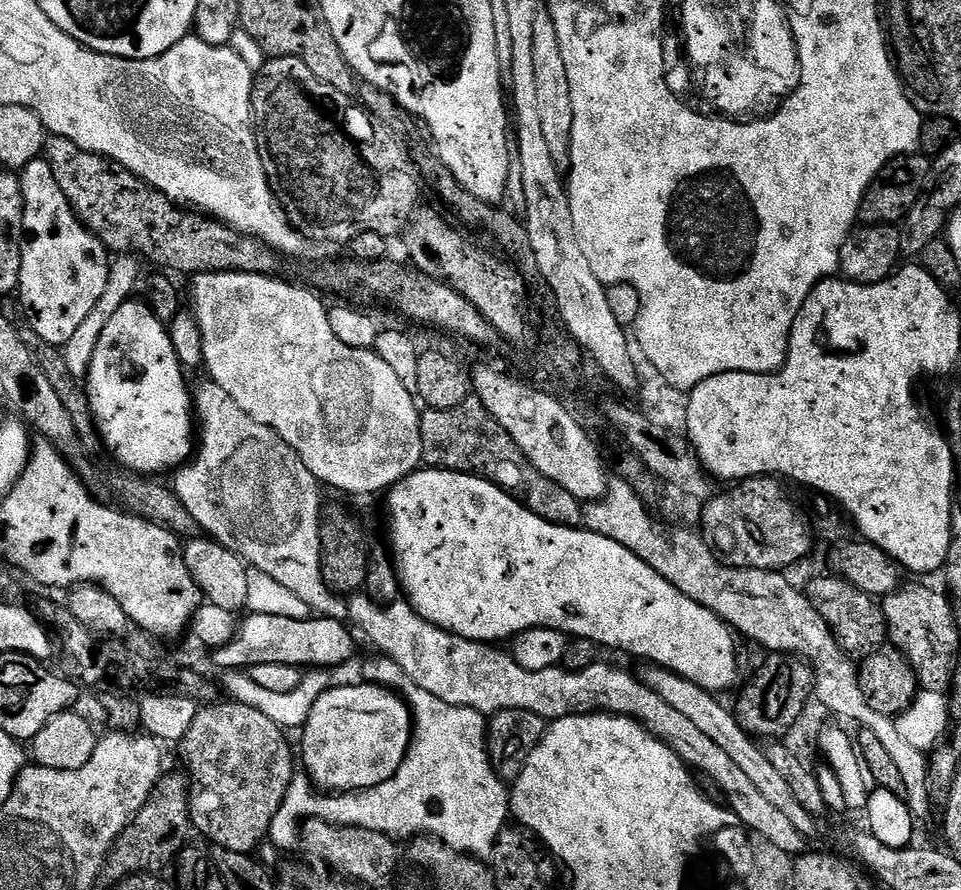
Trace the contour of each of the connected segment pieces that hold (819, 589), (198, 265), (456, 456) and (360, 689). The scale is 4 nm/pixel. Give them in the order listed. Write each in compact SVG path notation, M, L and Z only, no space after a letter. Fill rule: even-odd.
M827 575L810 581L808 588L806 587L806 595L814 610L822 614L832 633L843 644L844 651L849 654L868 654L873 650L883 649L888 640L888 624L884 621L884 609L877 597L863 592L841 576Z
M49 135L45 139L42 156L48 161L62 194L66 194L76 215L84 221L88 231L93 232L104 243L109 253L139 254L145 261L146 259L153 260L156 266L163 266L165 269L177 268L180 272L188 272L187 274L202 272L272 274L277 271L275 268L278 253L275 248L271 248L256 236L245 236L243 232L234 230L220 220L197 214L187 207L175 204L170 198L166 198L166 194L154 190L145 180L141 180L139 176L135 176L121 164L109 160L107 156L99 156L90 150L82 150L74 146L74 142L54 135Z
M470 398L462 406L450 410L427 409L420 417L422 434L422 461L429 468L445 468L447 472L465 472L497 484L519 504L538 514L546 522L578 528L584 522L584 504L570 490L562 490L558 482L550 482L546 474L538 471L518 450L514 438L502 430L498 418L482 406L482 402Z
M344 684L341 688L329 687L321 694L318 702L310 710L310 718L304 723L304 741L300 748L304 751L303 771L310 777L317 789L328 794L338 792L361 792L367 788L386 782L402 766L412 742L414 721L408 701L399 691L386 688L383 684Z

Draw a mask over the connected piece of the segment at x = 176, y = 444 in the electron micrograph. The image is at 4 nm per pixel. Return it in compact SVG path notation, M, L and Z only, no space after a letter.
M133 298L123 304L118 310L118 314L114 314L114 318L110 318L110 322L106 322L106 330L102 330L102 338L98 338L98 350L94 350L94 358L90 362L90 370L86 377L86 391L88 401L92 407L92 417L96 420L96 431L99 432L101 440L104 441L105 449L109 453L113 452L115 463L122 464L132 472L139 472L141 476L155 477L156 472L168 472L180 467L193 455L194 452L194 396L190 391L190 384L184 381L186 369L181 364L178 354L172 345L172 338L169 329L166 327L165 321L159 320L147 303L138 302L139 299Z

